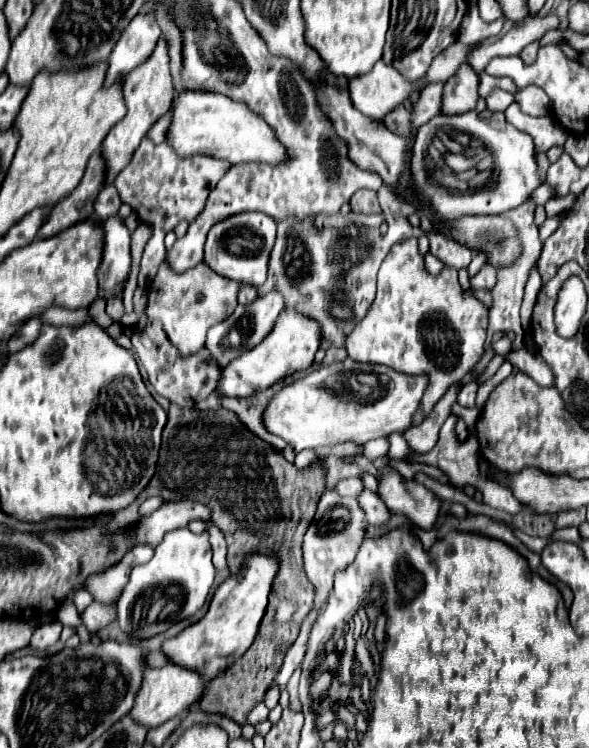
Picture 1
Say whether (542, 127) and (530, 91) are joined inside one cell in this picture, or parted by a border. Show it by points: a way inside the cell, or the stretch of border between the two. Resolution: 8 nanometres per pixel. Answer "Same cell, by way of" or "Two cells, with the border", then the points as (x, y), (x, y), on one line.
Two cells, with the border (514, 101), (518, 102), (519, 106), (521, 107), (521, 110), (530, 117), (551, 116)

